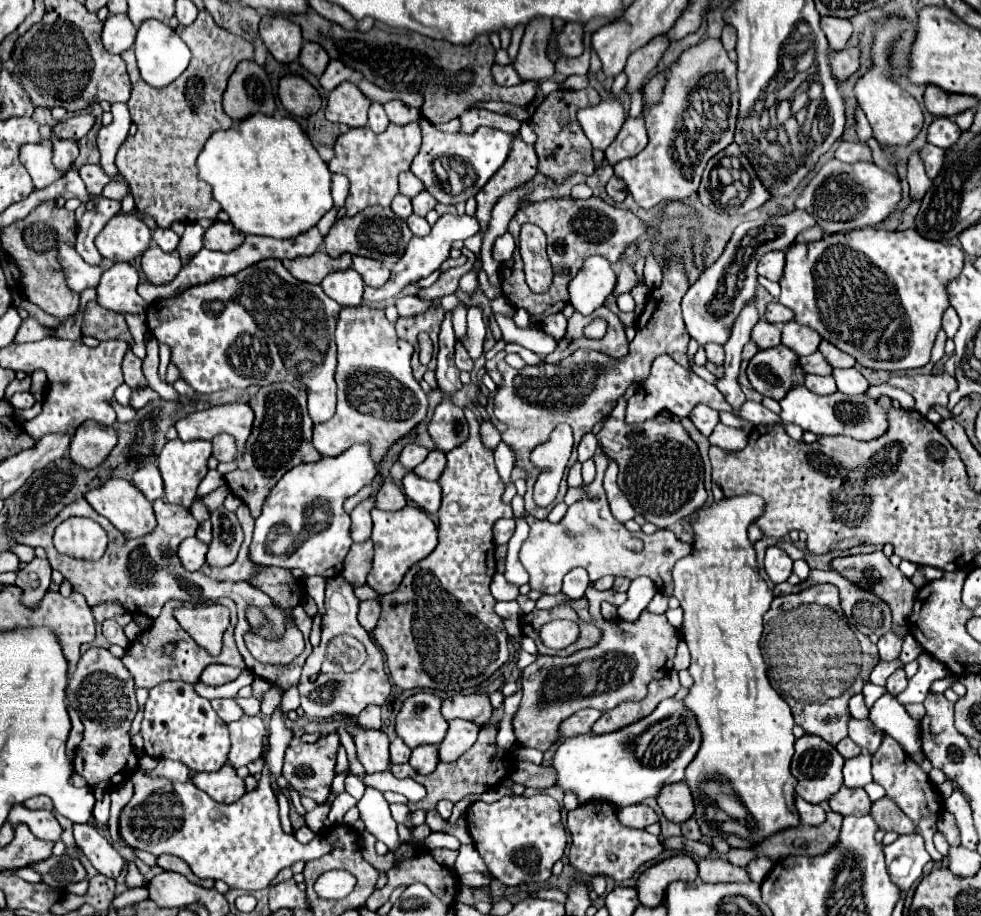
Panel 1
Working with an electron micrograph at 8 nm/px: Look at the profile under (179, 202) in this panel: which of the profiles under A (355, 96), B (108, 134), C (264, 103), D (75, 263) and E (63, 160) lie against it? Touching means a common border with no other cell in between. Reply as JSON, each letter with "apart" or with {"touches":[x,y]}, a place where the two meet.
{"A":"apart","B":{"touches":[116,154]},"C":{"touches":[225,89]},"D":"apart","E":"apart"}

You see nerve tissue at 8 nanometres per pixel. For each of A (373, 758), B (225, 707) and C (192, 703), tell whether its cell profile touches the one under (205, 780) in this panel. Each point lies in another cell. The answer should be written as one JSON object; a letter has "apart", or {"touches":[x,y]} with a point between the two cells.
{"A":"apart","B":"apart","C":{"touches":[209,771]}}

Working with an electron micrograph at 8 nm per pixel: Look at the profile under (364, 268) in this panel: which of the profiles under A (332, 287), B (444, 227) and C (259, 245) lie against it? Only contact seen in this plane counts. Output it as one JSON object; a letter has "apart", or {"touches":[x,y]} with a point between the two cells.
{"A":{"touches":[359,274]},"B":{"touches":[385,281]},"C":"apart"}

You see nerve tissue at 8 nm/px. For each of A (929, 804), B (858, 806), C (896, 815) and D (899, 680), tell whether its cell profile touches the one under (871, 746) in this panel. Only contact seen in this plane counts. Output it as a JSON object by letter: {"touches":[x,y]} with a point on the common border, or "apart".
{"A":{"touches":[879,745]},"B":"apart","C":"apart","D":"apart"}

